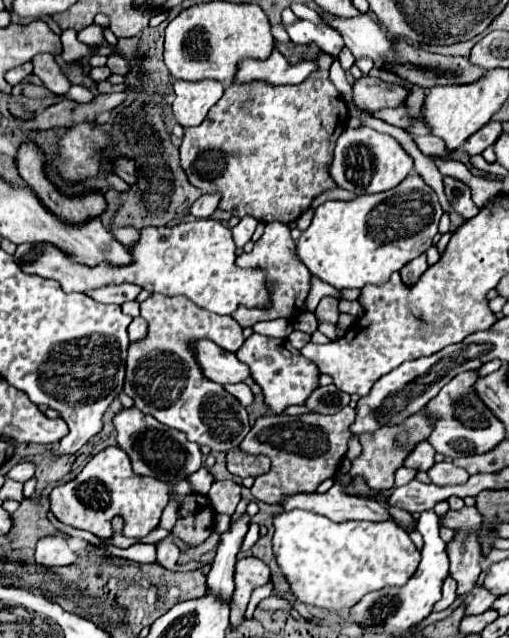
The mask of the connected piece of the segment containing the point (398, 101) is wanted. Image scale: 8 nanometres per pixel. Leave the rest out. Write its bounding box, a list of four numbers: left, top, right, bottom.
[354,76,410,110]

